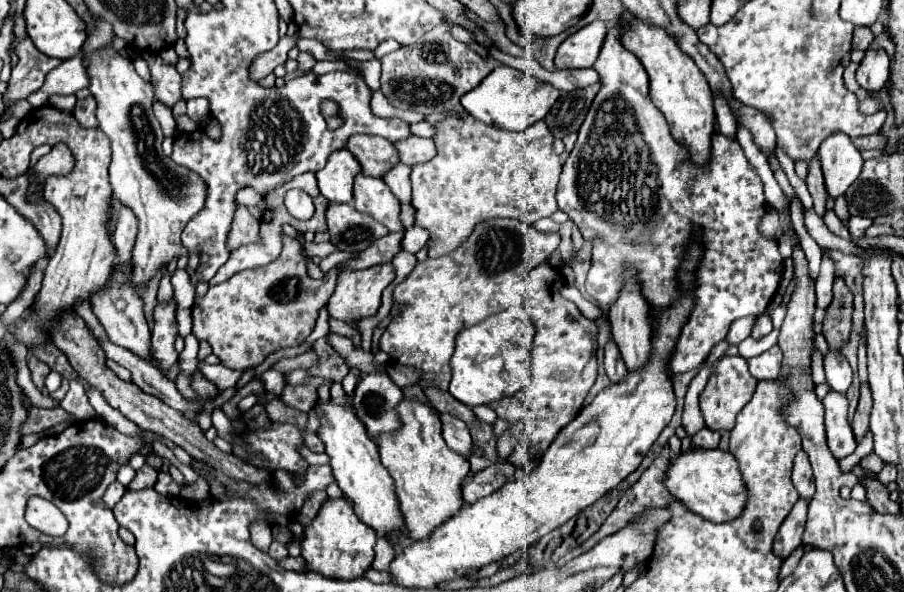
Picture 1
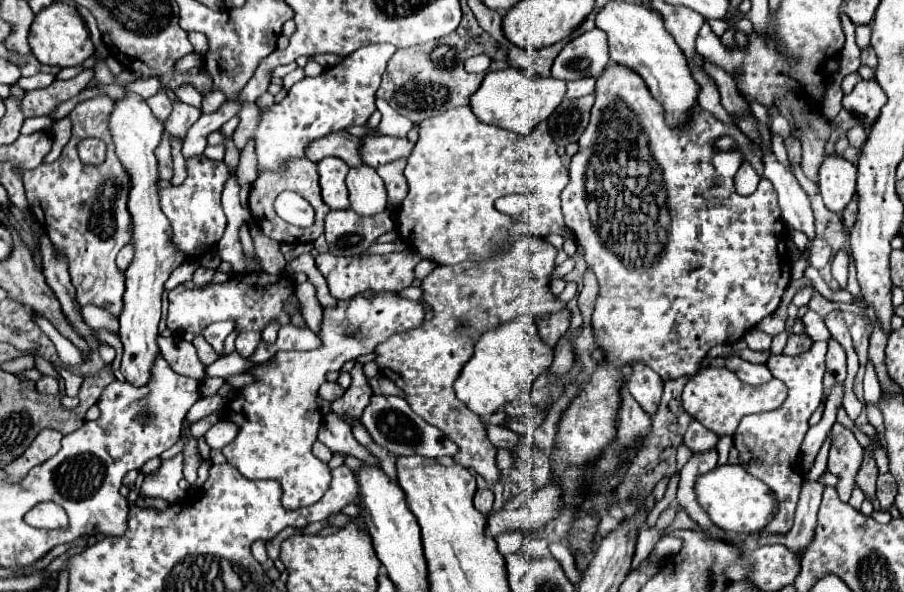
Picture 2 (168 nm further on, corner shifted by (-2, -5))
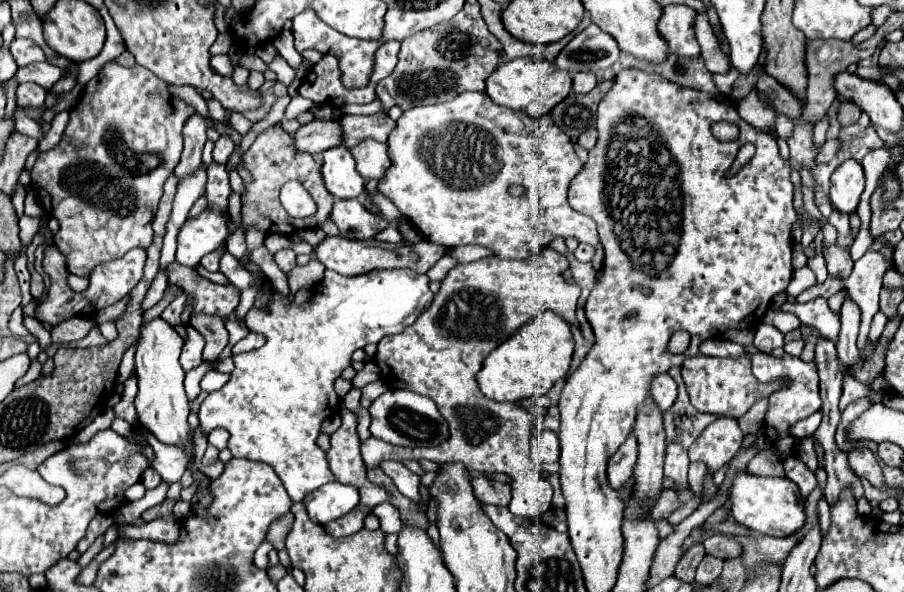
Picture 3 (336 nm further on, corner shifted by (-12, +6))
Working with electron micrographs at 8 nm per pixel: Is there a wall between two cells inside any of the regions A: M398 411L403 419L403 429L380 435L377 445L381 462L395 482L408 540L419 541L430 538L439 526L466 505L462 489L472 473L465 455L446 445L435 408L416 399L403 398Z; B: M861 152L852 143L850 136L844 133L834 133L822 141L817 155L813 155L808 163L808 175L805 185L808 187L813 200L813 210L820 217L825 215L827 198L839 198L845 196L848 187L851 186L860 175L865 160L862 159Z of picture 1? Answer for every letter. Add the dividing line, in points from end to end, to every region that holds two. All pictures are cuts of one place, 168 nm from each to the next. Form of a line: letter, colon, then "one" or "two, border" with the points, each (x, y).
A: one
B: two, border (817, 155), (824, 189), (828, 197)

